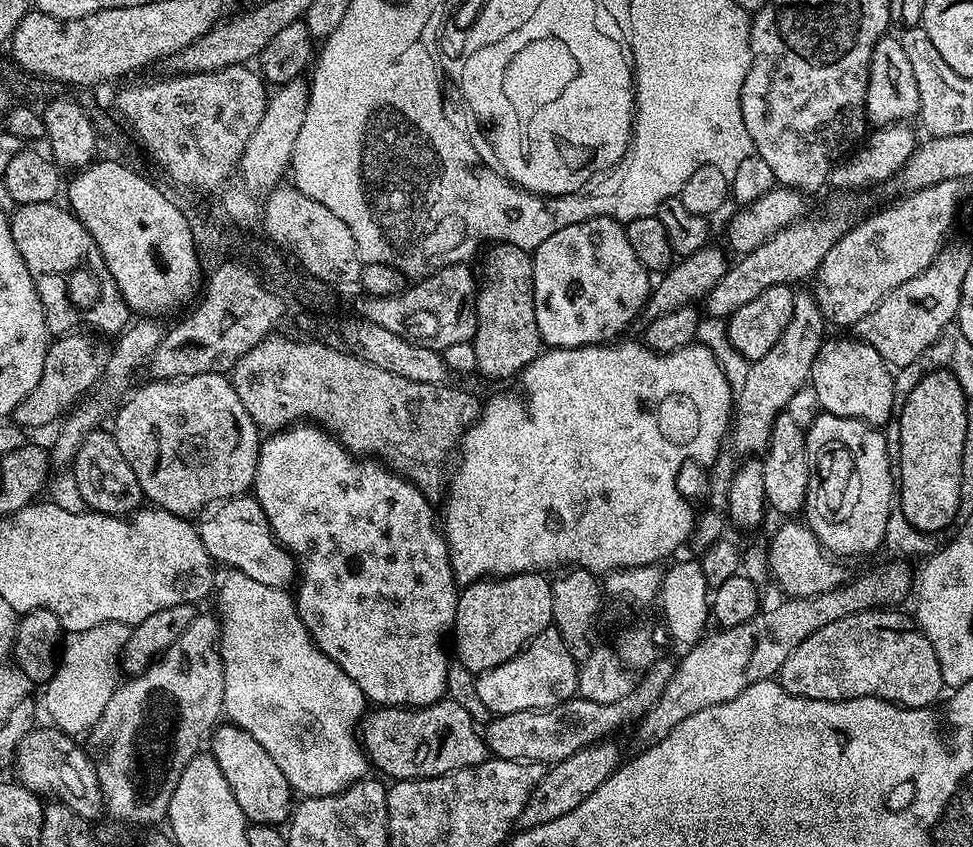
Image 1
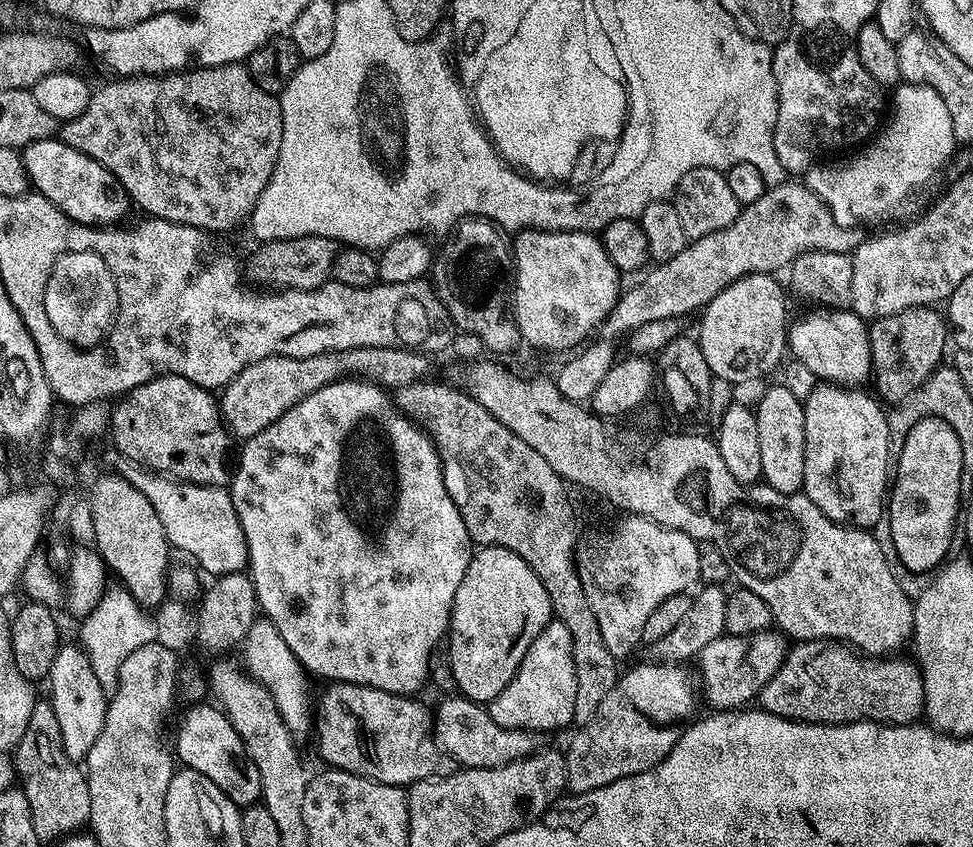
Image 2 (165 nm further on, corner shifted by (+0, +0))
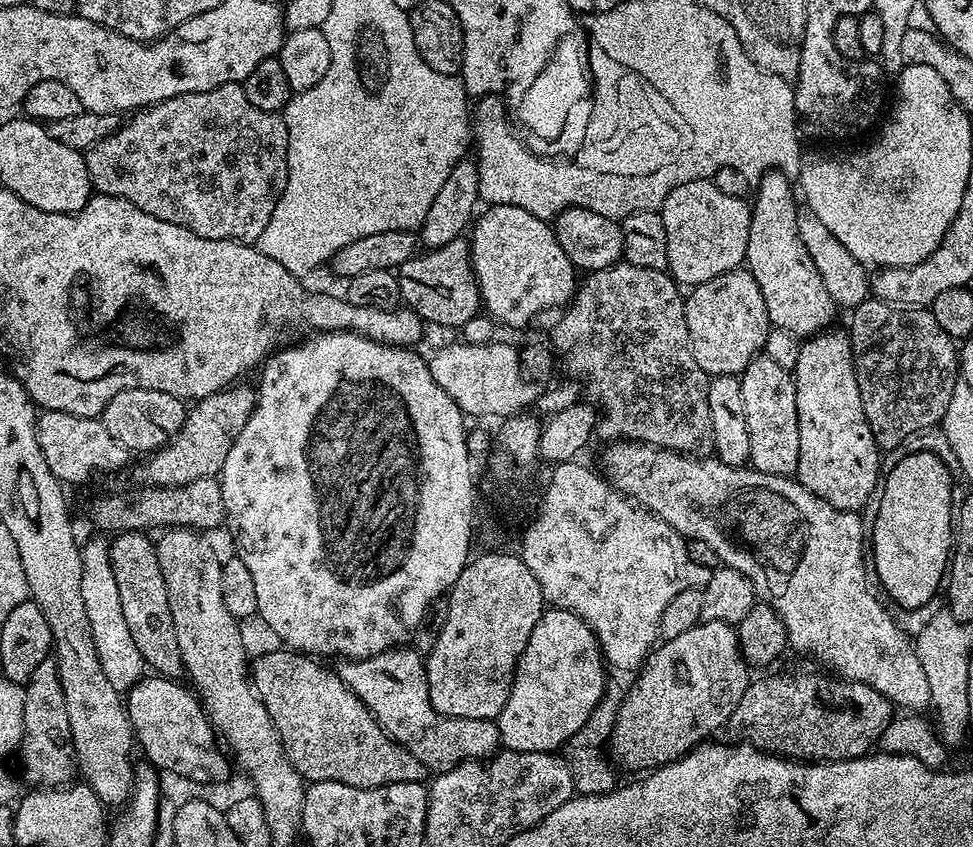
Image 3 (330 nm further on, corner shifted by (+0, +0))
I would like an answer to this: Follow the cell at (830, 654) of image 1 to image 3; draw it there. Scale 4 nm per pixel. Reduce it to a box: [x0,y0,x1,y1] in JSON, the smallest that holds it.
[726,676,894,762]

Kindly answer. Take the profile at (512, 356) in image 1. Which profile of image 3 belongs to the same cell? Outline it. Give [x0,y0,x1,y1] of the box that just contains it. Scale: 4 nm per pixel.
[396,238,482,330]

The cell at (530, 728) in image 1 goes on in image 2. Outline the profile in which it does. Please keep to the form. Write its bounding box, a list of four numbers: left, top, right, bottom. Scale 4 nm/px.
[434,694,537,768]

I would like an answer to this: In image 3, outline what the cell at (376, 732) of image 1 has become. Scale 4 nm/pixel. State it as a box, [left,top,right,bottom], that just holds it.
[250,650,426,788]

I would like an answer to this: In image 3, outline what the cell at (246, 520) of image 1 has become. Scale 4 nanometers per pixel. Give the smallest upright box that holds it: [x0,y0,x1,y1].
[36,410,130,485]

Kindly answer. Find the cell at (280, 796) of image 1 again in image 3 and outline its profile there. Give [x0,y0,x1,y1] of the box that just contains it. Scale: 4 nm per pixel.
[126,674,229,784]

